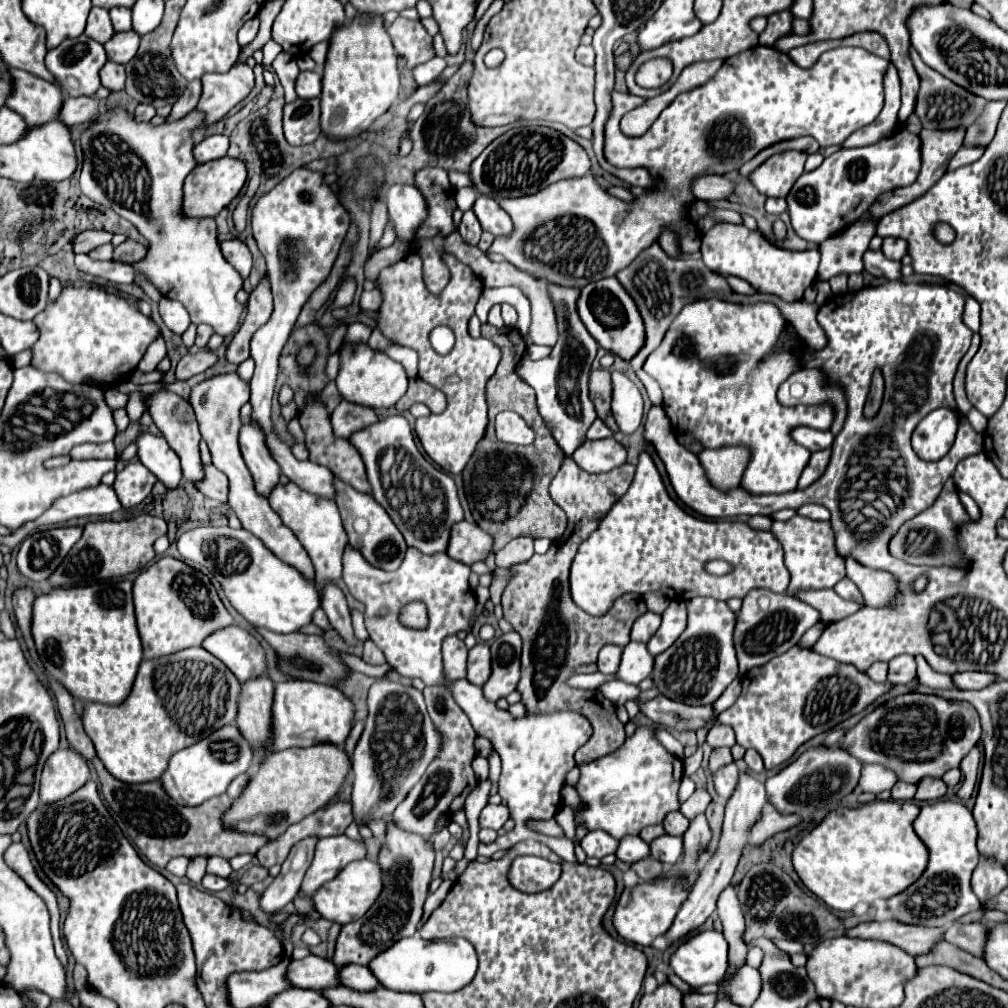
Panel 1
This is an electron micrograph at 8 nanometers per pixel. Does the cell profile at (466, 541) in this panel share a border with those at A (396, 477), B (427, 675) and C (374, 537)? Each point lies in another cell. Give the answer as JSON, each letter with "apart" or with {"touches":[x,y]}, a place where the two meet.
{"A":{"touches":[450,534]},"B":{"touches":[457,560]},"C":"apart"}

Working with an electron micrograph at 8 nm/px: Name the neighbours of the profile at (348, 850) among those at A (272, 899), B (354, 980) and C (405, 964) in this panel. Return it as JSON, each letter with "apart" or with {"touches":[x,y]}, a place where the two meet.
{"A":{"touches":[308,867]},"B":"apart","C":"apart"}

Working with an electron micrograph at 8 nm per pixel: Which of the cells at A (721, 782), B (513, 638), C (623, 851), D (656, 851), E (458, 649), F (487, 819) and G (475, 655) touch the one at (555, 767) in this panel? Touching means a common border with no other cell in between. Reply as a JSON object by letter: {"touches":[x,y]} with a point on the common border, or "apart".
{"A":"apart","B":{"touches":[486,697]},"C":"apart","D":"apart","E":{"touches":[456,680]},"F":{"touches":[508,808]},"G":{"touches":[472,683]}}

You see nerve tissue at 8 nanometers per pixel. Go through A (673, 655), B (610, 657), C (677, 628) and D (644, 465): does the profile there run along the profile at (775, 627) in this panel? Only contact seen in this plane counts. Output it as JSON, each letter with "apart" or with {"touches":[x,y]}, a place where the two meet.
{"A":{"touches":[734,641]},"B":"apart","C":"apart","D":{"touches":[766,588]}}

